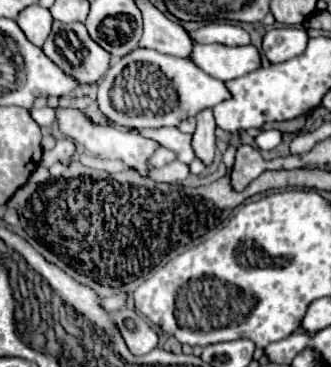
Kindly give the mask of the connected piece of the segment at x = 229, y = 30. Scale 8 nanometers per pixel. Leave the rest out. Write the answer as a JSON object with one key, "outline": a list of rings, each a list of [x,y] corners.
{"outline":[[[220,21],[207,23],[193,32],[189,32],[191,40],[197,44],[225,44],[225,46],[243,46],[249,44],[249,34],[233,22]]]}

